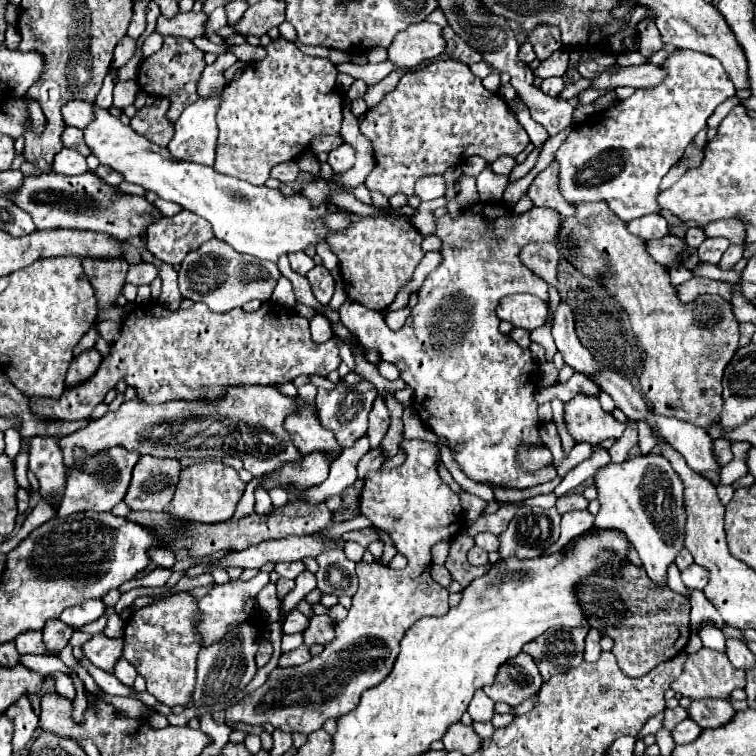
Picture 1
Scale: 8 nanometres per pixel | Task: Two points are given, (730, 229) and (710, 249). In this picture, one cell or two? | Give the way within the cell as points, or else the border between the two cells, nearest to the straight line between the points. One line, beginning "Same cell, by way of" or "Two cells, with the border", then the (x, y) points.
Two cells, with the border (706, 238), (726, 238), (730, 242), (730, 245)

